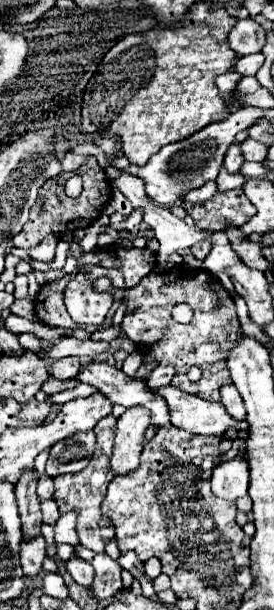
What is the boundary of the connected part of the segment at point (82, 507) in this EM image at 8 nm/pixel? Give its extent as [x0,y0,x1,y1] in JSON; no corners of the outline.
[54,415,116,553]

